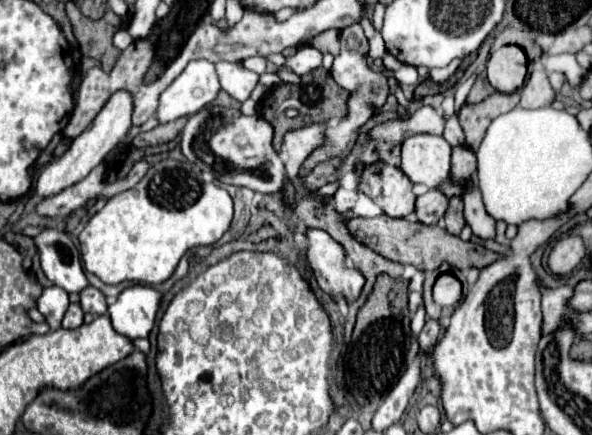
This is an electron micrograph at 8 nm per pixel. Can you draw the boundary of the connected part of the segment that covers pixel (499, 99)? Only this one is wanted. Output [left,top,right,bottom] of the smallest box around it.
[458,89,520,151]

